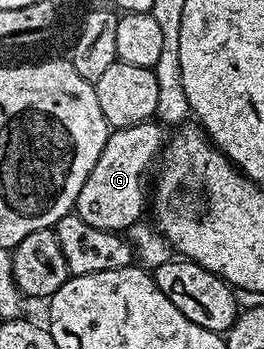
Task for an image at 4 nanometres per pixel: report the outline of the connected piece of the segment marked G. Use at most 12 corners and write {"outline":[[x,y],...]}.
{"outline":[[159,123],[117,128],[78,190],[74,212],[98,230],[139,222]]}

